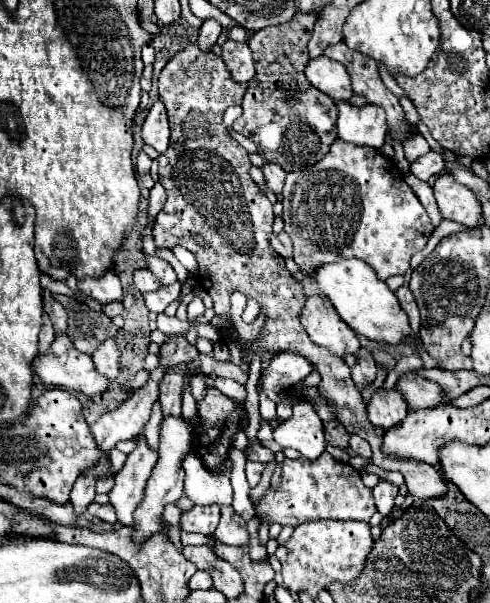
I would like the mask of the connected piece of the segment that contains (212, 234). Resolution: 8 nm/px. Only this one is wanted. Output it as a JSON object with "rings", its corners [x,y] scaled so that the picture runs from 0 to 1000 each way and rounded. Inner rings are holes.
{"rings":[[[386,75],[357,88],[324,121],[324,161],[341,177],[349,234],[341,250],[324,260],[324,300],[341,317],[341,333],[312,370],[316,406],[337,413],[369,406],[398,423],[406,436],[402,456],[410,459],[402,466],[435,493],[451,566],[480,566],[492,579],[500,575],[467,519],[471,486],[492,483],[504,496],[520,496],[529,502],[541,522],[541,539],[529,559],[504,575],[500,599],[512,602],[520,585],[537,595],[545,582],[594,582],[618,589],[655,622],[655,635],[647,642],[651,655],[684,678],[688,698],[712,718],[737,721],[757,738],[757,768],[790,781],[822,784],[835,811],[831,831],[818,837],[822,844],[847,831],[908,824],[912,798],[892,774],[839,768],[835,761],[790,761],[790,755],[778,751],[782,715],[749,695],[745,668],[737,668],[741,662],[716,629],[712,609],[704,599],[684,595],[671,582],[643,575],[610,536],[610,522],[627,496],[618,489],[618,473],[594,459],[582,433],[561,423],[549,403],[557,340],[508,290],[508,280],[516,277],[508,254],[463,221],[463,211],[451,201],[463,177],[492,174],[500,151],[504,138],[480,138],[463,111],[455,111],[455,98],[447,98],[435,85],[414,85],[406,75]],[[398,390],[414,390],[418,406],[402,406],[394,396]]]}

